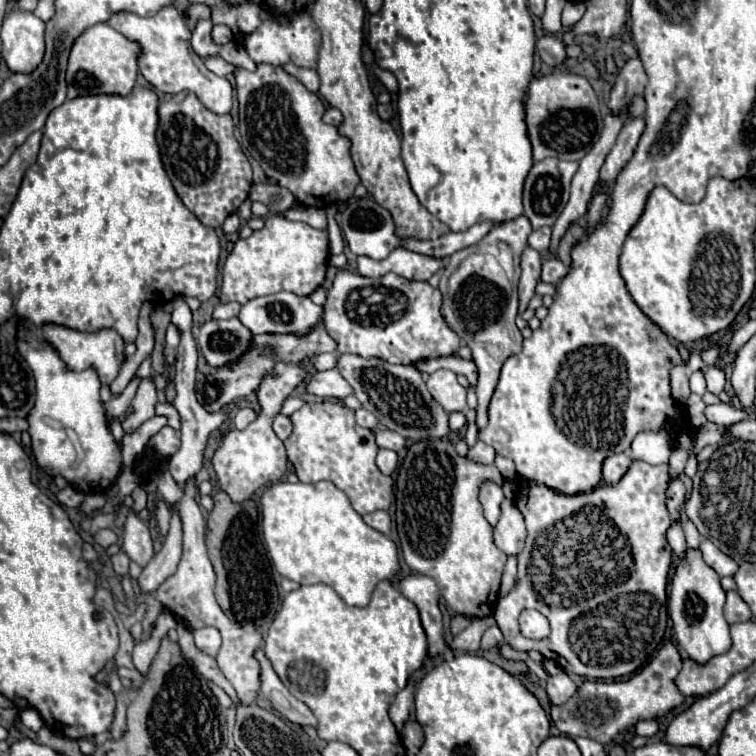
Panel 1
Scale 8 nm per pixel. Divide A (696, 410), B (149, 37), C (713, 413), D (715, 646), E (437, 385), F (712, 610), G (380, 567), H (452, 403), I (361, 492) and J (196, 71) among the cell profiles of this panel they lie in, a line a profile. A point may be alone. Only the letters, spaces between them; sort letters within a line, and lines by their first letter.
A
B J
C
D F
E H
G
I

